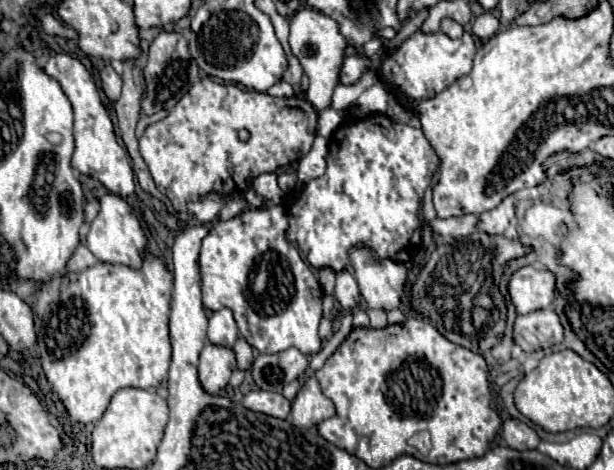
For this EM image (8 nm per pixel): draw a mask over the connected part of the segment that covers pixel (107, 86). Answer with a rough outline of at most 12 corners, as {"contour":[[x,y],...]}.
{"contour":[[106,65],[100,71],[102,91],[116,103],[122,77]]}

